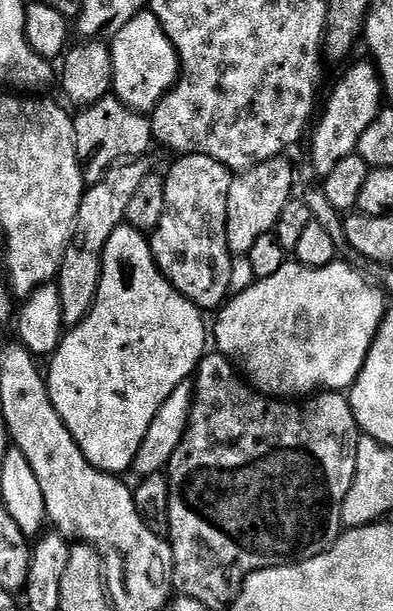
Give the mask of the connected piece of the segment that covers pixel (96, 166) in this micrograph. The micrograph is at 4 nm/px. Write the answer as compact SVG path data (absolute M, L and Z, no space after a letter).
M105 97L85 106L79 113L82 114L74 117L76 155L82 168L83 182L87 186L96 184L108 170L127 159L145 158L150 145L155 144L149 116L129 109L119 97Z

